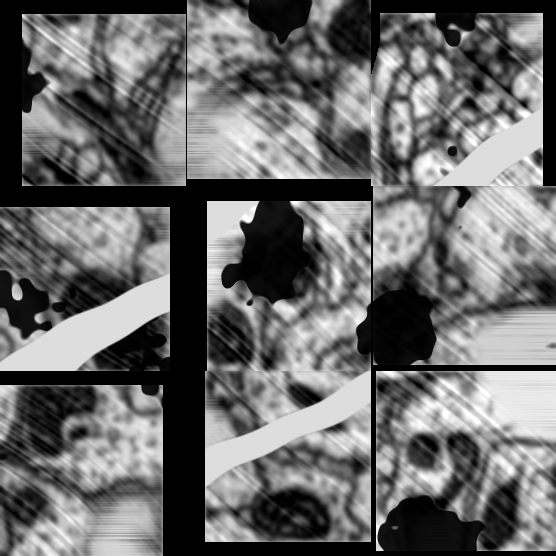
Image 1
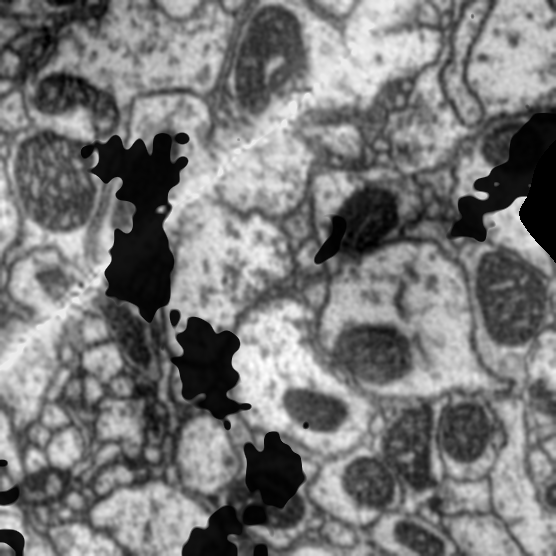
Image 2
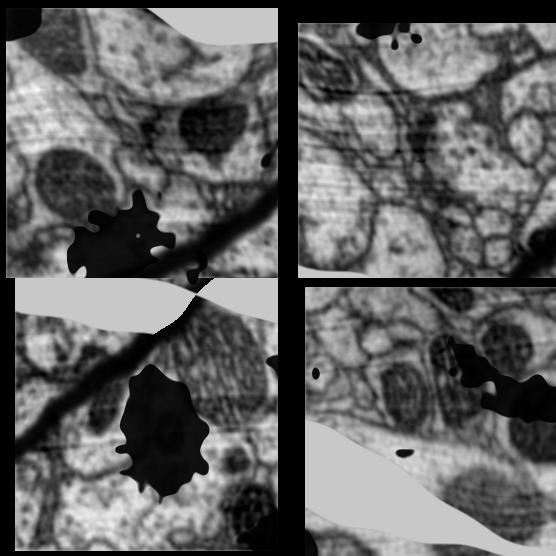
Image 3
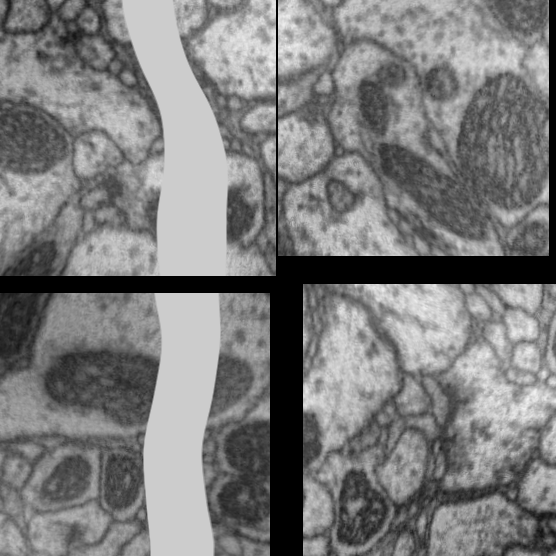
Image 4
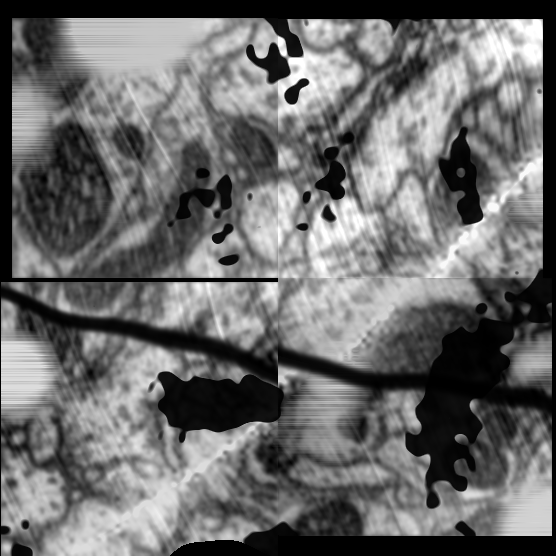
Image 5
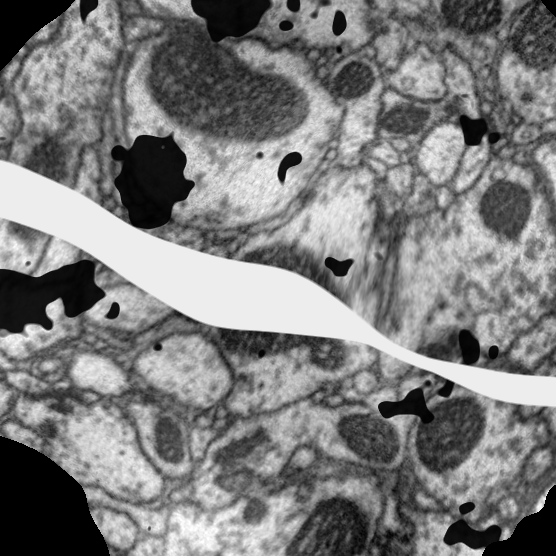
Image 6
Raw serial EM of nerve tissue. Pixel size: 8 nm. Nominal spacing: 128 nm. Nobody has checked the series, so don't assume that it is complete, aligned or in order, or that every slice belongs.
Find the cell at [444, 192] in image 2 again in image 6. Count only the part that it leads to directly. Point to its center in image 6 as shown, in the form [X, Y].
[63, 249]

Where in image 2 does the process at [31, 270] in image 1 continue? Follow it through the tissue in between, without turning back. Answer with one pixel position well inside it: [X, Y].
[425, 228]

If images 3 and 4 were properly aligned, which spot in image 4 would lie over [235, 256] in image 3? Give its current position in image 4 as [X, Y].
[245, 33]

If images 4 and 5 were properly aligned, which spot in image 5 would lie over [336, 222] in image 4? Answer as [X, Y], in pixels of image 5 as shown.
[214, 310]

